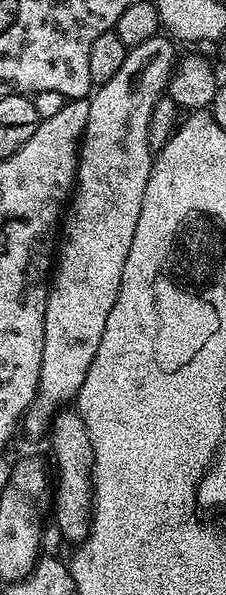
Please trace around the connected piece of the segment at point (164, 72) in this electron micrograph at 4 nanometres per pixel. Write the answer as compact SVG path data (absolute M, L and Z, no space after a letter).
M166 34L148 38L148 42L140 42L127 51L124 66L116 70L113 78L97 85L89 97L88 122L78 149L76 187L68 204L68 215L60 228L56 263L48 284L44 314L44 358L40 362L38 392L26 407L20 425L21 431L26 431L34 440L41 436L43 439L49 433L55 416L69 405L66 404L69 400L71 403L77 397L80 386L84 386L84 378L88 378L88 366L92 366L92 358L96 358L108 314L112 314L112 306L116 306L124 262L128 262L132 234L136 234L136 218L140 218L140 206L144 202L144 186L148 186L150 177L152 150L148 146L148 122L152 118L152 106L156 106L158 97L165 93L166 84L174 70L174 47L175 41Z

